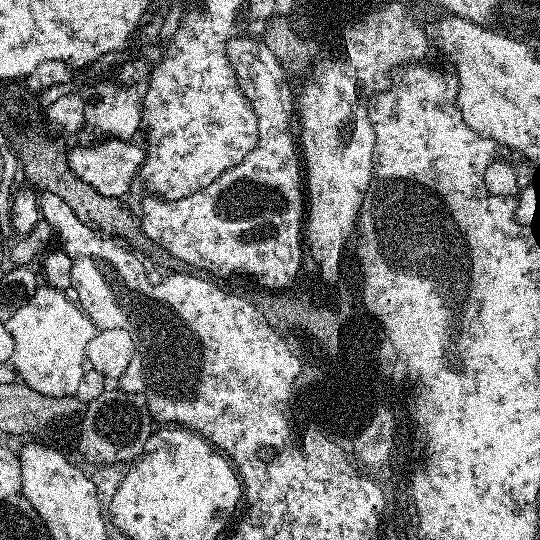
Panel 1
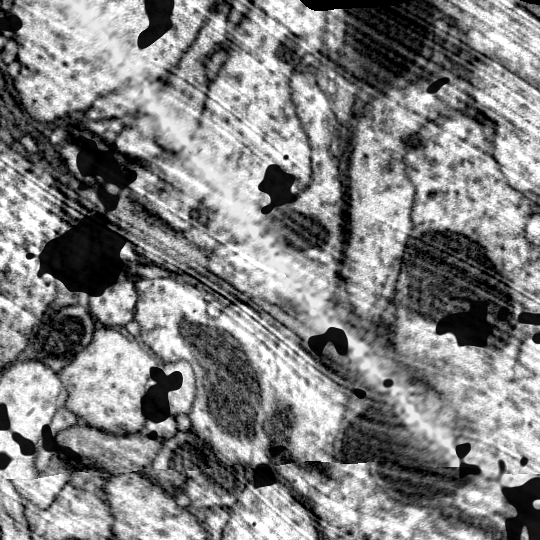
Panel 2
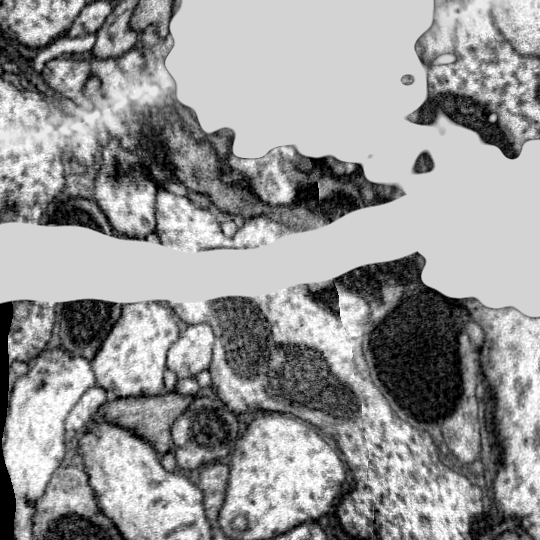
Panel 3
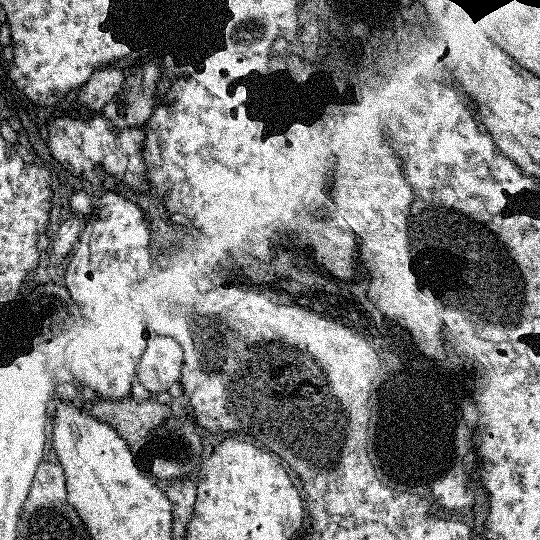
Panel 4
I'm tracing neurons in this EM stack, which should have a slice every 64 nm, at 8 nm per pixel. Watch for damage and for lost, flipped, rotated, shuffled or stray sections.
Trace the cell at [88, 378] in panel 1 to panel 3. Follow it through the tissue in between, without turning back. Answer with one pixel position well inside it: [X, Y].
[190, 386]

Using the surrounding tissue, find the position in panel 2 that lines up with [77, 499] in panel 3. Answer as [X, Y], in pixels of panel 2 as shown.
[84, 522]

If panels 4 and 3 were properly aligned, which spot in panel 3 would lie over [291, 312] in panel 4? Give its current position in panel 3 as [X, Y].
[301, 306]

